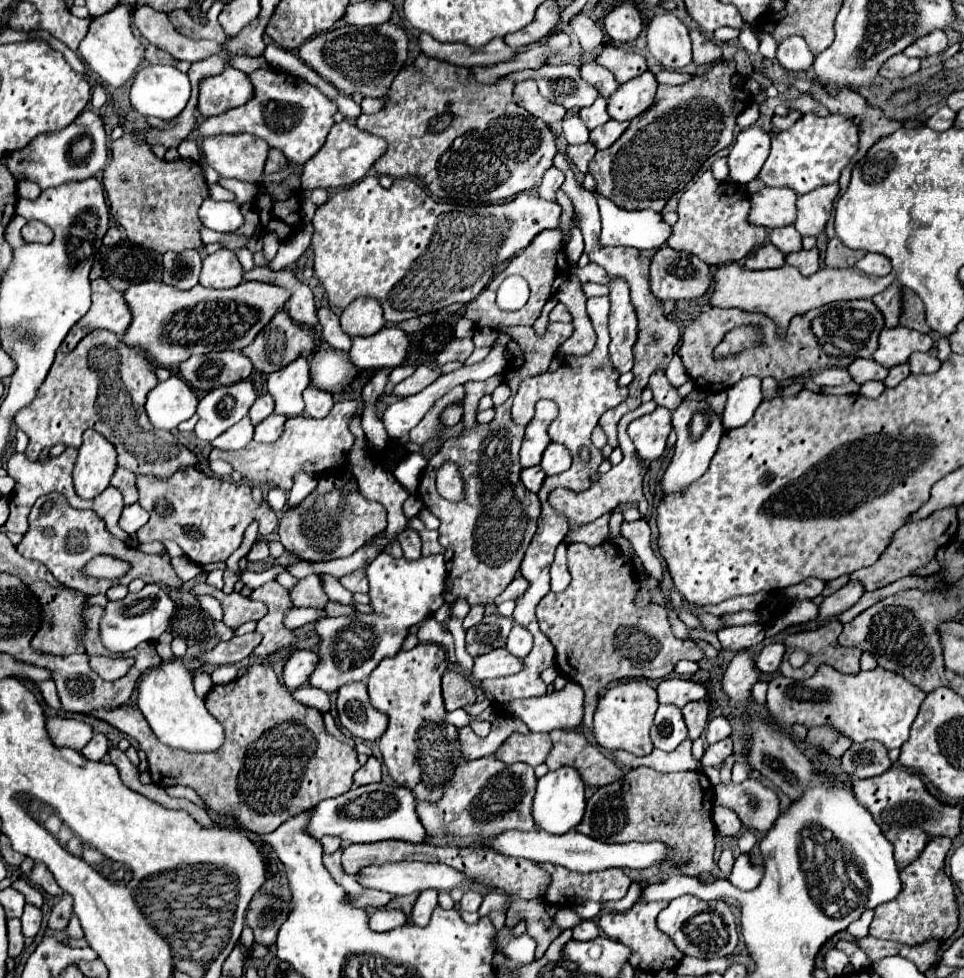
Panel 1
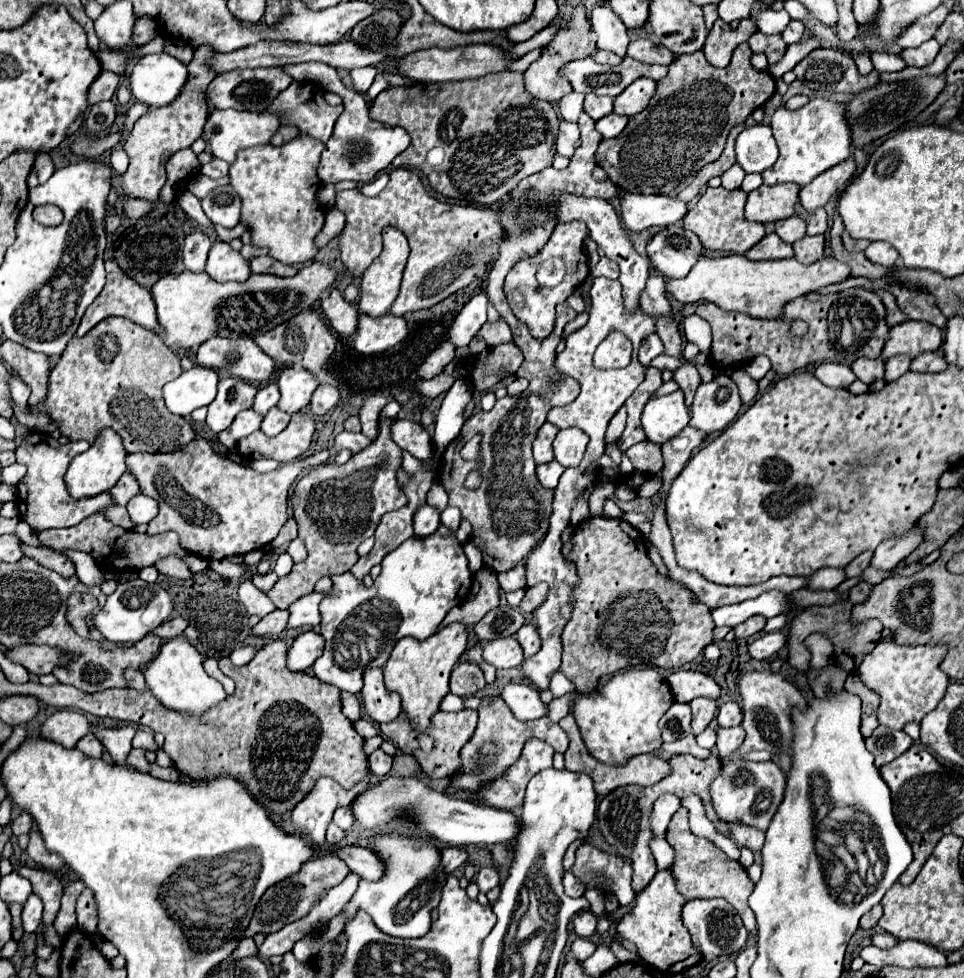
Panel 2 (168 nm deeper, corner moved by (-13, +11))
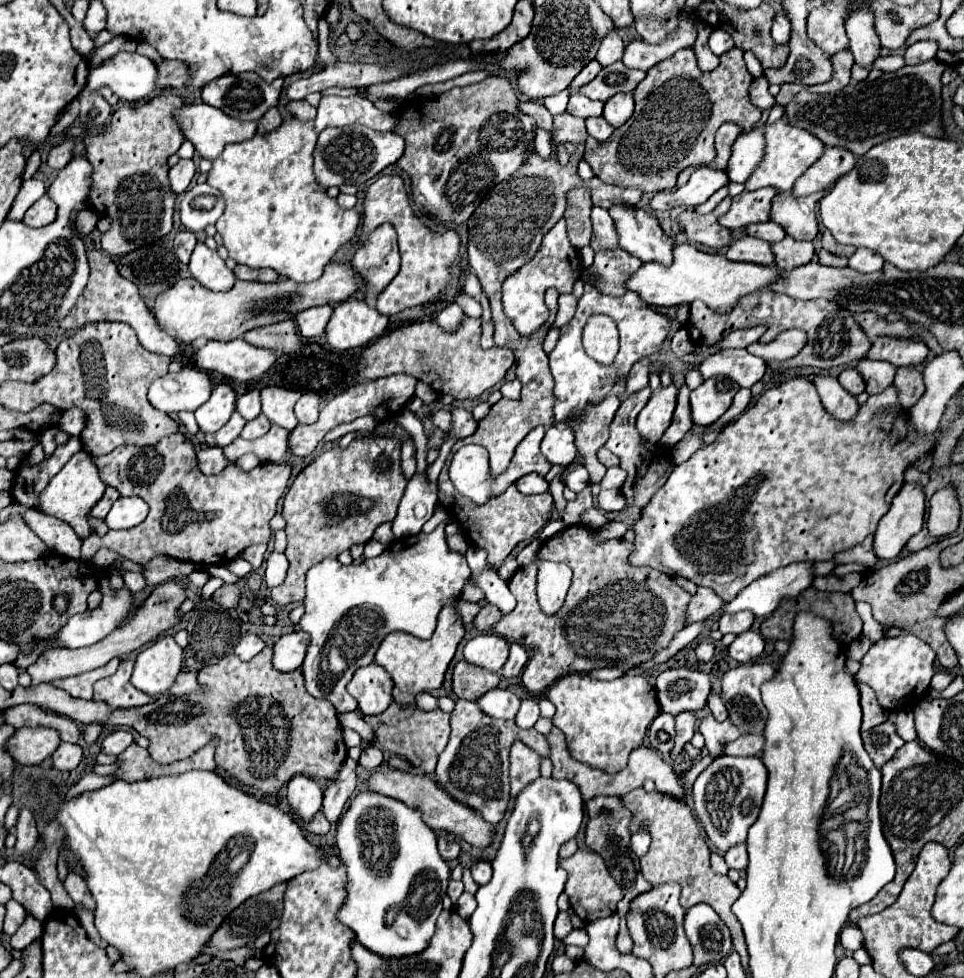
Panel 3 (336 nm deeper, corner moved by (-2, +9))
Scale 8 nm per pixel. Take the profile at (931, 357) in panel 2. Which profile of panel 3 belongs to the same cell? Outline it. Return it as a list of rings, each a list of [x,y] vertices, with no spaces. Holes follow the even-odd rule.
[[[898,368],[892,384],[900,392],[900,404],[904,406],[904,410],[912,408],[924,394],[924,382],[922,382],[920,368]]]

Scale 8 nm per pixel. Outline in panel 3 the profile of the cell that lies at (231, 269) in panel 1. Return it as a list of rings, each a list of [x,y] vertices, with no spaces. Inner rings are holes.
[[[202,242],[196,244],[188,268],[190,268],[192,278],[196,278],[202,286],[206,286],[208,290],[214,290],[214,292],[226,292],[236,282],[232,270],[224,264],[224,260],[218,256],[218,252],[210,250]]]

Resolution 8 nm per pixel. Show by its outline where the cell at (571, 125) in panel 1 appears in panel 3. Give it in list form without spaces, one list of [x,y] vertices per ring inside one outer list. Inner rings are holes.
[[[562,90],[560,94],[552,94],[552,96],[544,98],[544,106],[548,108],[548,112],[550,112],[552,116],[556,116],[556,114],[562,114],[562,112],[566,112],[568,96],[570,96],[570,90]]]

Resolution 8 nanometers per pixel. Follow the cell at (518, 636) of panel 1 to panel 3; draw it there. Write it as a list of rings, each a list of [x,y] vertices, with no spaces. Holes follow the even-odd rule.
[[[512,642],[512,644],[510,644],[510,656],[508,656],[506,664],[502,666],[502,676],[504,676],[504,678],[514,678],[514,676],[518,676],[518,674],[522,672],[522,668],[524,668],[526,662],[528,662],[528,652],[526,652],[526,648],[524,648],[522,644],[518,644],[518,642]]]

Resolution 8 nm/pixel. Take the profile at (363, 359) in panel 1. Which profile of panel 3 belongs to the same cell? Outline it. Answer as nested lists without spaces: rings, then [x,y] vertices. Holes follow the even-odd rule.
[[[348,298],[334,306],[326,328],[326,340],[336,350],[354,350],[380,338],[388,326],[388,316],[370,308],[364,300]]]

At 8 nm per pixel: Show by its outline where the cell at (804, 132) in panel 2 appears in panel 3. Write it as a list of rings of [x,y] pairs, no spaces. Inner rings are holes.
[[[780,118],[778,122],[772,122],[766,132],[764,132],[764,158],[762,162],[756,166],[754,174],[746,180],[746,190],[758,190],[758,188],[766,188],[772,186],[778,192],[786,192],[792,190],[794,182],[822,156],[824,152],[824,144],[812,136],[806,130],[800,130],[796,126],[790,126],[784,118]]]

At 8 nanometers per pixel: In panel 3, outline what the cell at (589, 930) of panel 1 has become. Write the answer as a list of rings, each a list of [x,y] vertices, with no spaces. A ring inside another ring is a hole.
[[[558,912],[556,924],[554,924],[554,936],[556,936],[558,940],[562,940],[570,930],[572,930],[572,924],[570,924],[568,914],[566,914],[566,912]]]

